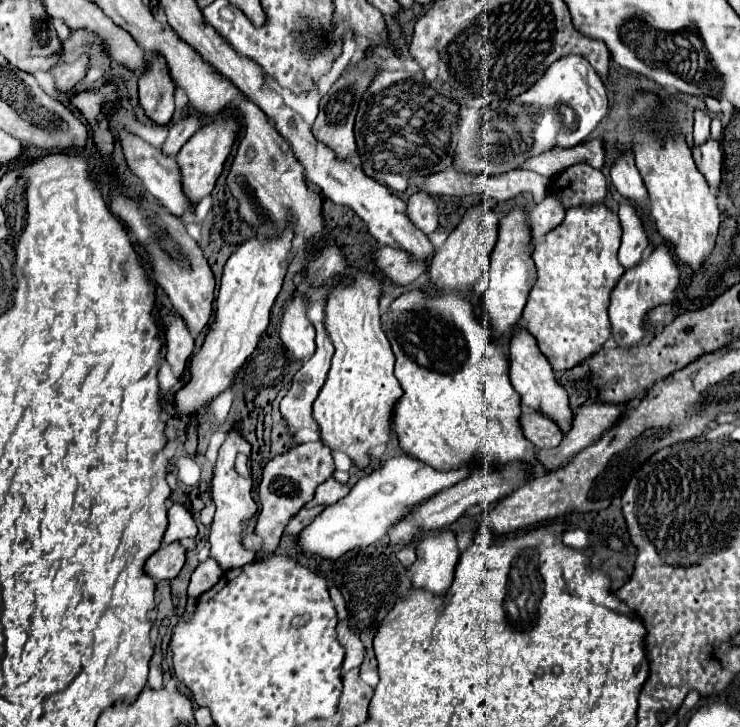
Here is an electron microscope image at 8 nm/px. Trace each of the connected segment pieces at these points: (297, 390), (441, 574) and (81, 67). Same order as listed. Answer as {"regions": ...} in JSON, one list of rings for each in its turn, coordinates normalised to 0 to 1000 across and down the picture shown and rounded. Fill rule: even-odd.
{"regions":[[[[422,443],[422,446],[427,451],[427,484],[400,512],[397,525],[395,525],[395,534],[389,536],[389,542],[384,545],[384,550],[378,553],[378,567],[381,567],[381,572],[384,572],[384,578],[386,578],[389,589],[392,589],[392,594],[397,597],[397,611],[405,608],[400,602],[400,591],[405,586],[414,586],[414,589],[422,589],[424,586],[424,591],[430,589],[430,583],[422,575],[422,553],[427,550],[427,545],[430,545],[430,539],[432,539],[432,534],[435,534],[438,523],[441,523],[441,514],[443,514],[443,506],[446,506],[446,495],[449,495],[449,487],[451,487],[451,476],[449,476],[449,468],[443,465],[443,457],[441,457],[438,443]]],[[[605,729],[573,737],[562,751],[565,770],[557,779],[557,809],[570,809],[586,820],[597,820],[611,798],[622,768],[616,737]]],[[[111,74],[105,85],[100,88],[76,88],[68,102],[73,105],[73,116],[76,116],[76,124],[81,129],[92,129],[111,107],[114,107],[114,99],[116,99],[116,88],[119,88],[119,74]]]]}

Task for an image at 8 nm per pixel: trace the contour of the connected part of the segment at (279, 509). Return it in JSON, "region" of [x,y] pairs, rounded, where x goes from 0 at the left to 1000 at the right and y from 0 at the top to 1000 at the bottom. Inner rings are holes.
{"region":[[[430,608],[403,611],[376,627],[370,627],[354,646],[354,660],[349,669],[349,685],[351,685],[351,702],[346,713],[343,732],[354,740],[354,751],[346,759],[346,770],[354,770],[357,765],[368,762],[381,740],[384,724],[395,707],[400,707],[414,691],[424,685],[427,671],[443,660],[451,652],[451,633],[446,624],[446,616]]]}

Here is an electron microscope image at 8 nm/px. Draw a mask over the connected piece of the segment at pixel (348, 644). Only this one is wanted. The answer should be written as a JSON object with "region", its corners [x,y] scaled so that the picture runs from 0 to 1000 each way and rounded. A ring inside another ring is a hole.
{"region":[[[468,856],[457,858],[457,880],[459,880],[459,886],[465,889],[465,897],[468,897],[465,913],[462,913],[462,924],[470,924],[470,922],[486,916],[489,905],[492,905],[492,886],[486,883],[486,878],[481,878],[470,867]]]}

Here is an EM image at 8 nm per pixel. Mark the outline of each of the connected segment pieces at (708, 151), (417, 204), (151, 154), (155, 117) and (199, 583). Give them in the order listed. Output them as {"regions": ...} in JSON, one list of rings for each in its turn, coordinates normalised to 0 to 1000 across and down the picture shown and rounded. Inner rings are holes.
{"regions":[[[[959,190],[954,198],[938,204],[935,212],[938,212],[938,223],[941,223],[943,234],[949,237],[949,242],[954,245],[959,261],[970,264],[973,253],[976,253],[976,209],[973,209],[973,198],[965,190]]],[[[562,264],[551,272],[549,294],[573,322],[584,322],[592,311],[592,278],[576,264]]],[[[159,179],[159,193],[165,198],[165,206],[168,206],[168,217],[170,217],[170,226],[176,231],[178,239],[184,239],[189,245],[189,250],[195,253],[195,259],[214,275],[219,278],[227,292],[235,292],[238,297],[246,297],[246,292],[251,289],[262,289],[251,270],[246,267],[246,256],[243,256],[243,237],[241,237],[241,226],[235,217],[227,217],[222,212],[216,212],[214,204],[205,204],[200,195],[195,195],[192,190],[176,184],[173,179]]],[[[216,77],[205,80],[203,94],[186,110],[186,140],[208,171],[230,171],[235,157],[235,113]]],[[[289,768],[276,770],[259,787],[259,798],[257,798],[257,806],[254,806],[254,820],[259,820],[259,823],[273,820],[278,812],[284,812],[297,798],[297,792],[300,792],[300,784],[297,784],[295,773]]]]}

